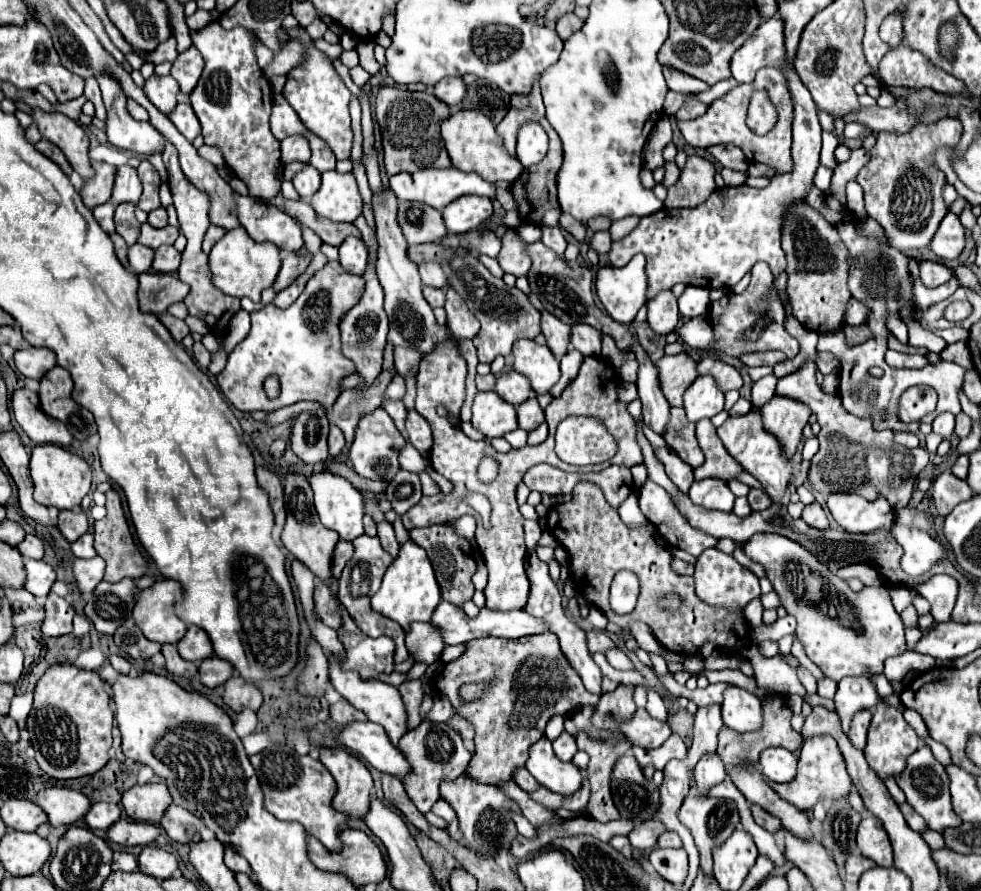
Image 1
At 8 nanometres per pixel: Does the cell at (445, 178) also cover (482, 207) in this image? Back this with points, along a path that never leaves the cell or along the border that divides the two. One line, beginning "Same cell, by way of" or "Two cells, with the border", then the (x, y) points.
Two cells, with the border (442, 212), (450, 203), (452, 203), (452, 201), (455, 201), (456, 199), (463, 197), (464, 195), (479, 195), (488, 197), (488, 199), (492, 200)

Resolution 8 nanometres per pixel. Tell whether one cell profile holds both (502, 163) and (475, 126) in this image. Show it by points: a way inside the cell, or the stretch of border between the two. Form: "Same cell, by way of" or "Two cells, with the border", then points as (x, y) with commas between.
Same cell, by way of (478, 150)

